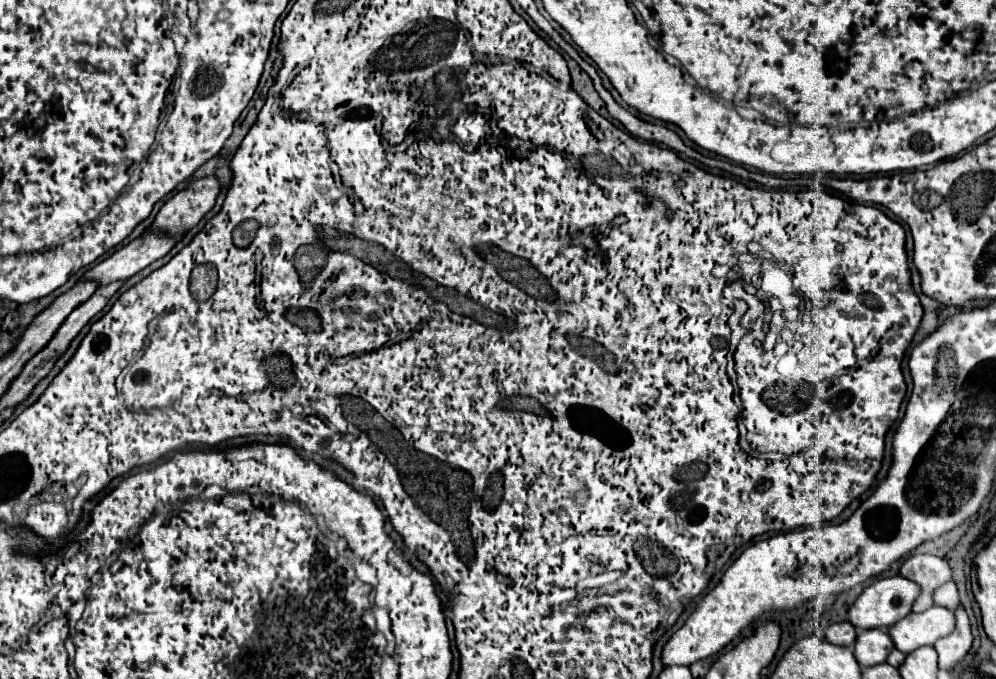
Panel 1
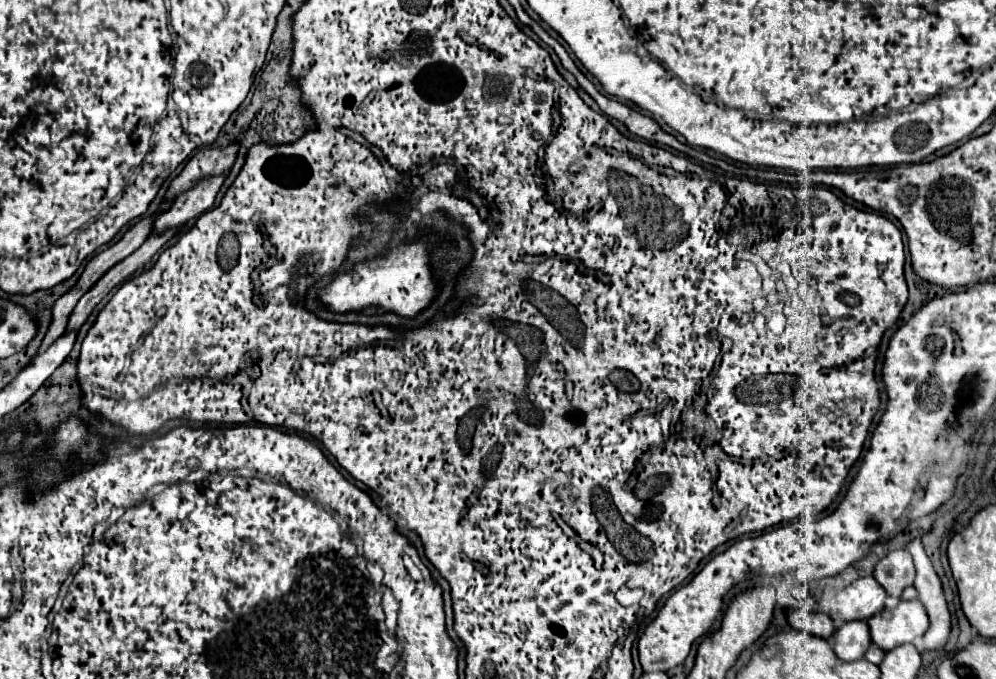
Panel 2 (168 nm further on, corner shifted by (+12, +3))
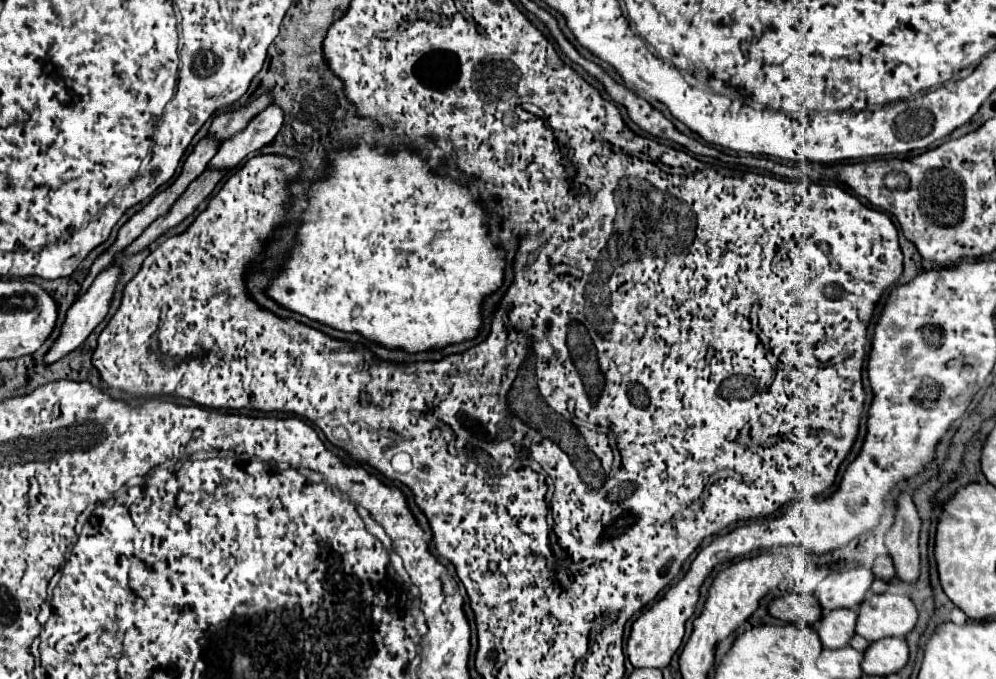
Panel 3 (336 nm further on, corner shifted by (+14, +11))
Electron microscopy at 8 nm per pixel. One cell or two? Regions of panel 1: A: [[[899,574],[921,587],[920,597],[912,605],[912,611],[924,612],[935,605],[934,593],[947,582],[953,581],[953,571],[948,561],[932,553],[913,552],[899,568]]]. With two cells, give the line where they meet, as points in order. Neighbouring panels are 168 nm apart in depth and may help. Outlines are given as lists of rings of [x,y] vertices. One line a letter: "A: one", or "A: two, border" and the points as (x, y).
A: one

